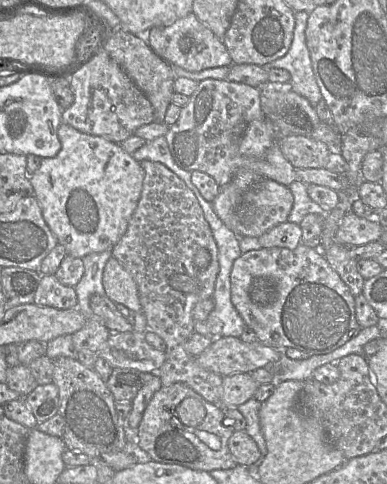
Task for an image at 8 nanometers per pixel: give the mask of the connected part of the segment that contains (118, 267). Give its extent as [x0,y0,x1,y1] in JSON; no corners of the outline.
[103,255,142,312]

